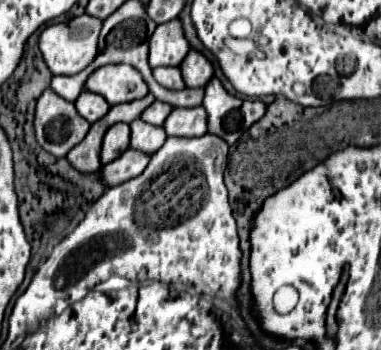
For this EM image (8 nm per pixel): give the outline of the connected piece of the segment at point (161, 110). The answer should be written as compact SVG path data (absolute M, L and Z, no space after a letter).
M156 100L154 104L150 104L148 110L142 112L140 118L142 118L144 122L150 122L150 124L156 124L156 126L162 126L170 112L172 112L172 104L164 104L164 102Z

